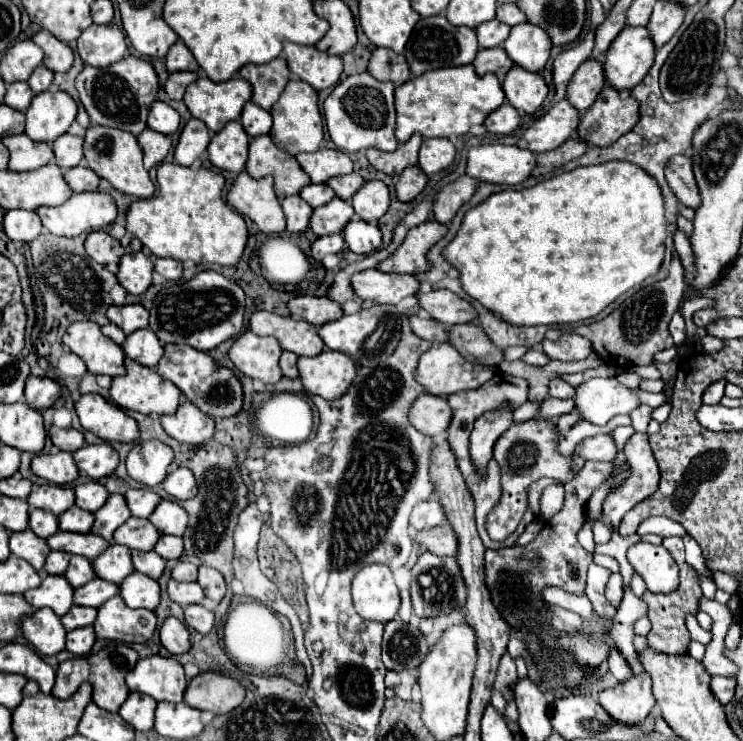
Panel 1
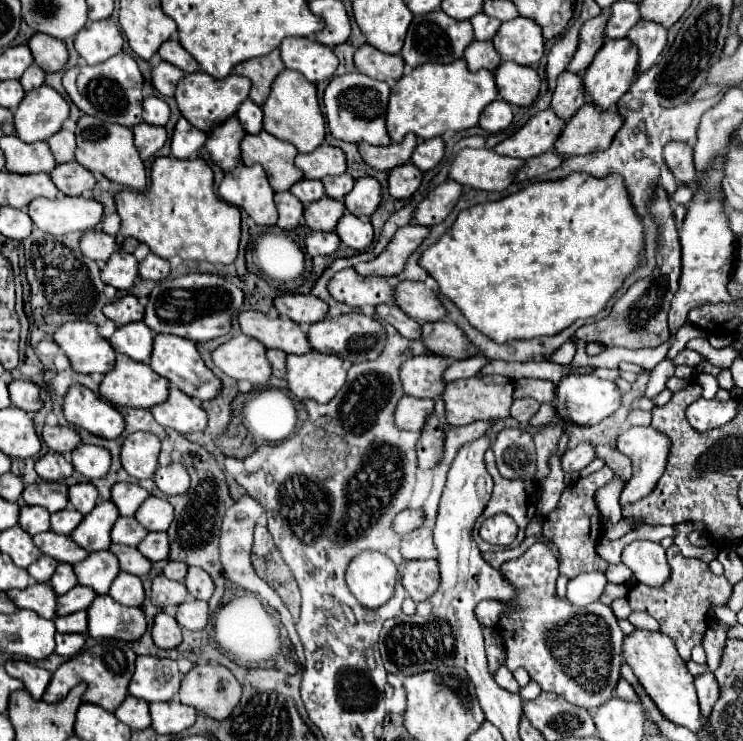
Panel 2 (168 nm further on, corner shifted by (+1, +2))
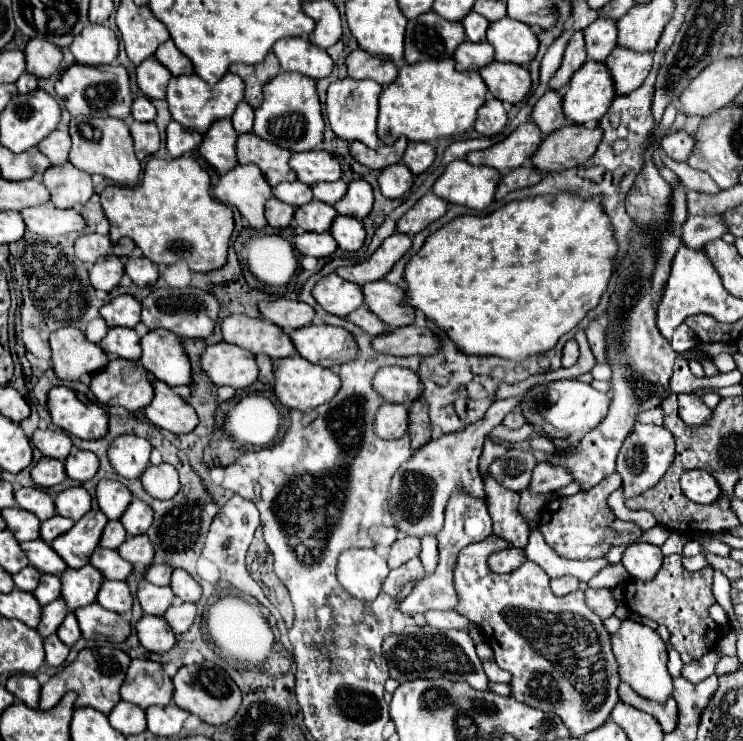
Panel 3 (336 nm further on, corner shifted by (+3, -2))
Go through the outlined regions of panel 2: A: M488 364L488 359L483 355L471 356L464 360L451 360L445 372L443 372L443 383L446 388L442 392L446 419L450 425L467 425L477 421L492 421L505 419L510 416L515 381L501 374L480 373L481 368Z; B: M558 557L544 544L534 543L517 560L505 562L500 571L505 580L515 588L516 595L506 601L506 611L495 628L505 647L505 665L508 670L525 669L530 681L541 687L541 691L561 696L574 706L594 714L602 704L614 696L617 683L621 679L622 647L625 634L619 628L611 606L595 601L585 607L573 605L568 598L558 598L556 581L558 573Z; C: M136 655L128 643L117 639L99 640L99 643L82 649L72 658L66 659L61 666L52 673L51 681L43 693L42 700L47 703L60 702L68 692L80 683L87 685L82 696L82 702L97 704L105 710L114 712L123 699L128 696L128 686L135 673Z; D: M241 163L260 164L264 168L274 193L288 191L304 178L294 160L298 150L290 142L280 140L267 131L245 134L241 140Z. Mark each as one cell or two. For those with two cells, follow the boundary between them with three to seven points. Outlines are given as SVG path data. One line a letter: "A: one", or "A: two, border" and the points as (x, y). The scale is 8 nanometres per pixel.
A: two, border (479, 373), (465, 378), (456, 378), (446, 385)
B: one
C: one
D: one

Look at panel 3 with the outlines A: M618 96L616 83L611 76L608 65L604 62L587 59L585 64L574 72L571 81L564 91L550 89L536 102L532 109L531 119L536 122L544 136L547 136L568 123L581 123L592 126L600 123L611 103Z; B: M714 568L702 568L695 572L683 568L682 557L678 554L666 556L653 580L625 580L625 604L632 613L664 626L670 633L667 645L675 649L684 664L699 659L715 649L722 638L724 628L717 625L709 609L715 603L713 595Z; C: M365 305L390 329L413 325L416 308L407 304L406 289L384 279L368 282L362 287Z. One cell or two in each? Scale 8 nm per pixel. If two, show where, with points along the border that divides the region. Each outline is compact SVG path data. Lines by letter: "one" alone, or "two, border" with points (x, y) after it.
A: two, border (563, 92), (561, 94), (562, 112), (568, 122)
B: one
C: one

